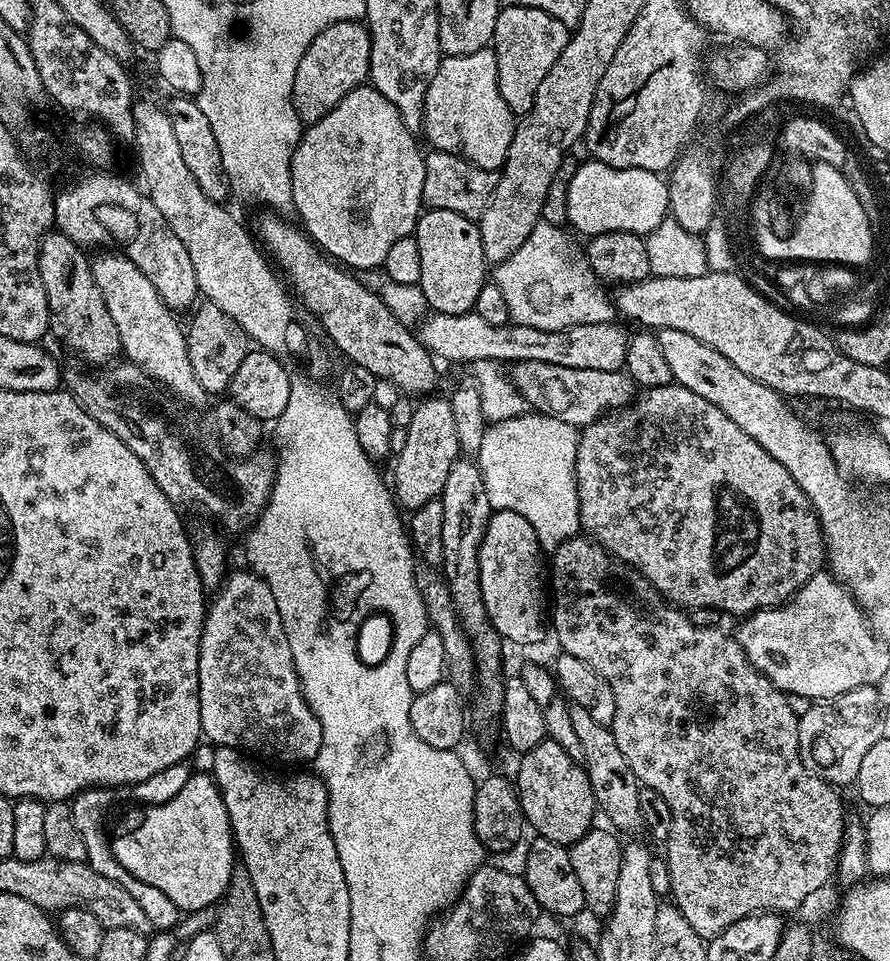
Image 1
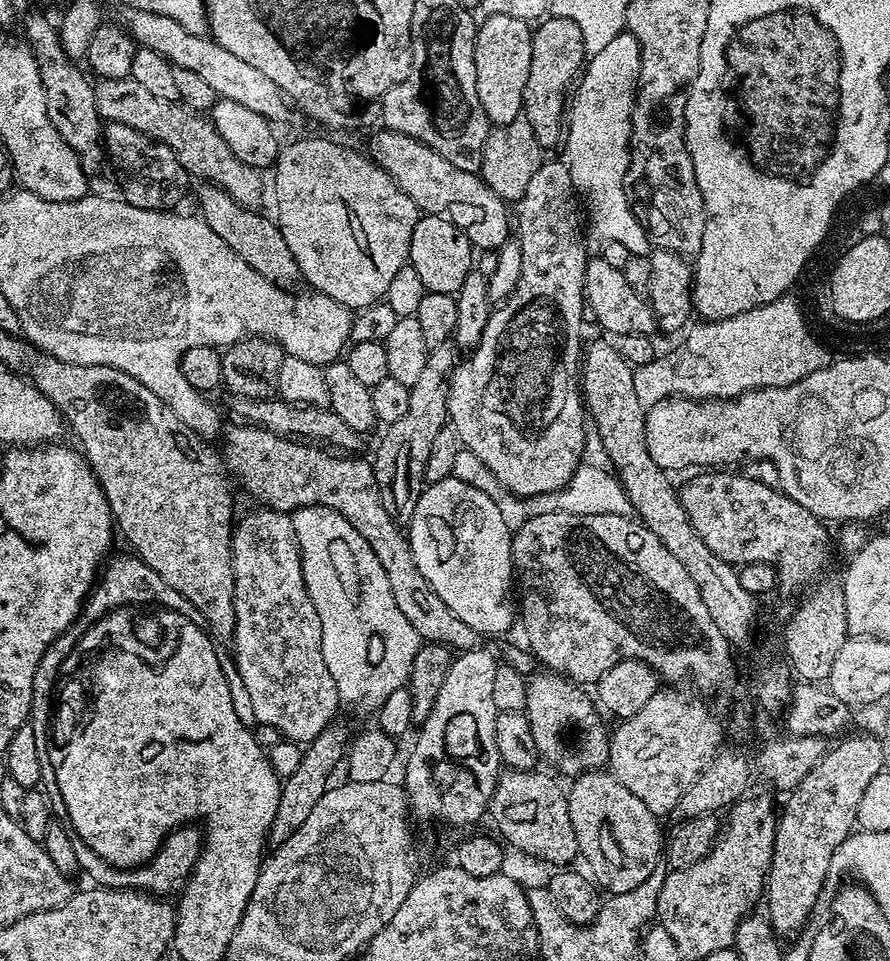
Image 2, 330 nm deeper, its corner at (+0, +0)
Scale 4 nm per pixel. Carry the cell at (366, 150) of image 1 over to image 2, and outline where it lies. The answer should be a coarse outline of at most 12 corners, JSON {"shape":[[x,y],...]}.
{"shape":[[296,140],[274,219],[309,289],[387,297],[422,215],[371,155]]}

